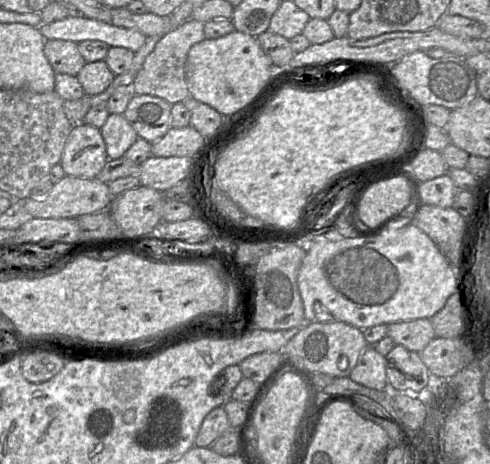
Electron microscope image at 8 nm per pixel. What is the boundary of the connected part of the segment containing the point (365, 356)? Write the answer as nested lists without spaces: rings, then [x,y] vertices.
[[[367,345],[348,377],[368,388],[383,390],[387,382],[385,357],[373,345]]]

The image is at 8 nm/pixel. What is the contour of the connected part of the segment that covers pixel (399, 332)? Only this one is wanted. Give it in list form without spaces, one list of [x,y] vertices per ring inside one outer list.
[[[420,318],[388,324],[387,336],[396,345],[402,345],[410,351],[420,352],[435,338],[435,332],[430,319]]]

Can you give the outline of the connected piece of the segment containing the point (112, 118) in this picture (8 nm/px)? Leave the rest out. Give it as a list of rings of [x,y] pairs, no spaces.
[[[109,114],[100,128],[108,159],[122,157],[138,135],[123,114]]]

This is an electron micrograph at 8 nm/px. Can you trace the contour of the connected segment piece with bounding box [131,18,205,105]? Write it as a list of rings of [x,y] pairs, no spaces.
[[[189,18],[161,36],[135,76],[131,85],[132,94],[156,96],[170,105],[187,99],[190,94],[186,82],[186,58],[190,47],[205,39],[203,28],[204,22]]]

